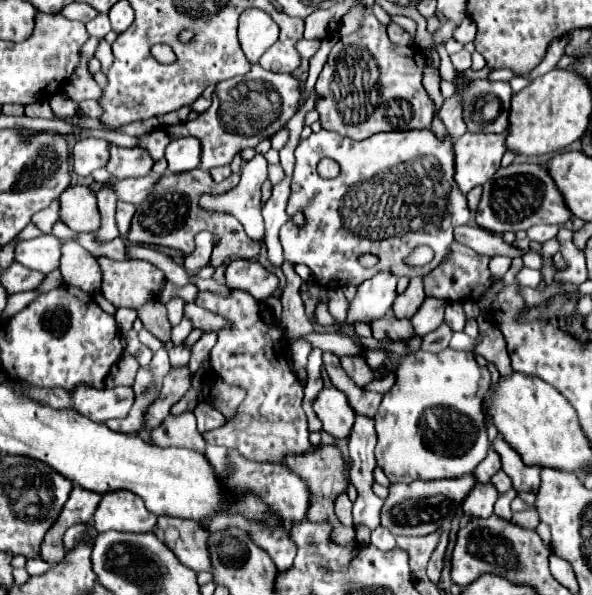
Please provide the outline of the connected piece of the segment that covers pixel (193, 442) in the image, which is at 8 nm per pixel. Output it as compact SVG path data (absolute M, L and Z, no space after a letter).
M184 411L180 415L168 415L158 427L150 431L150 443L158 447L180 445L194 451L204 451L206 441L196 429L196 417L192 411Z

